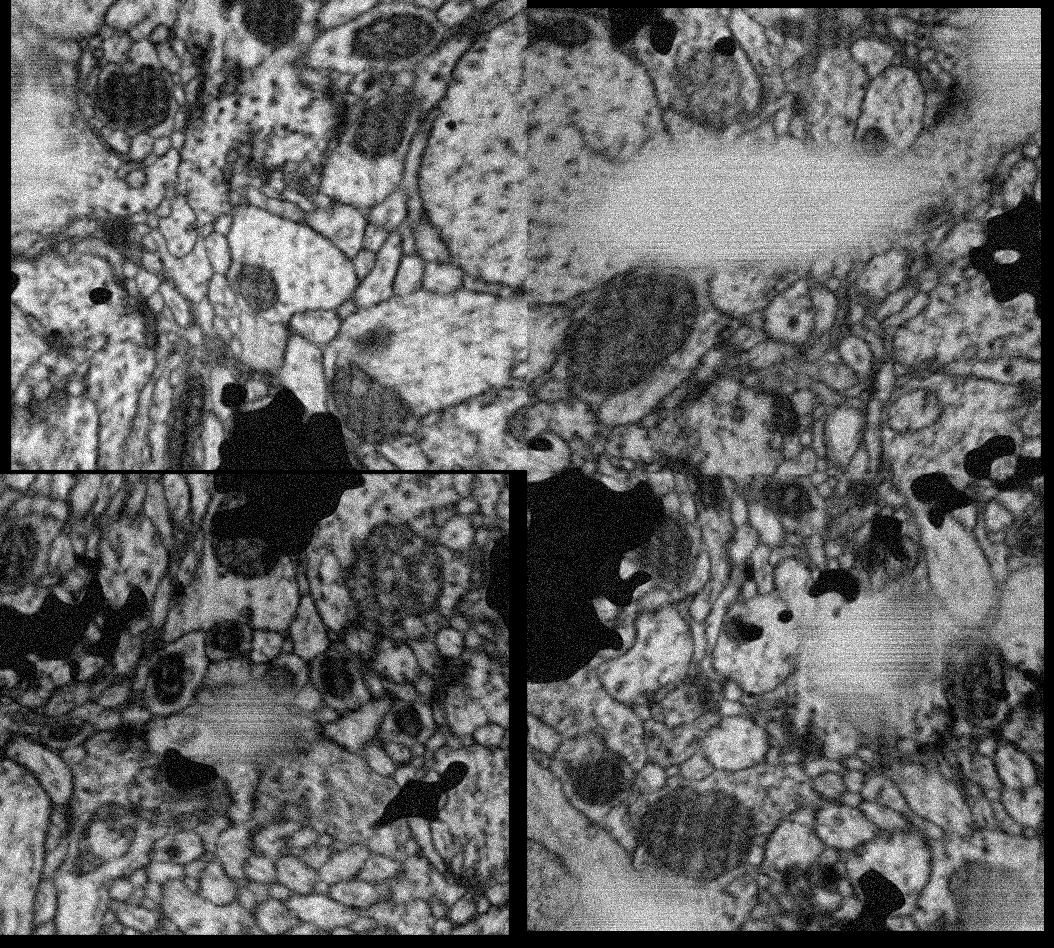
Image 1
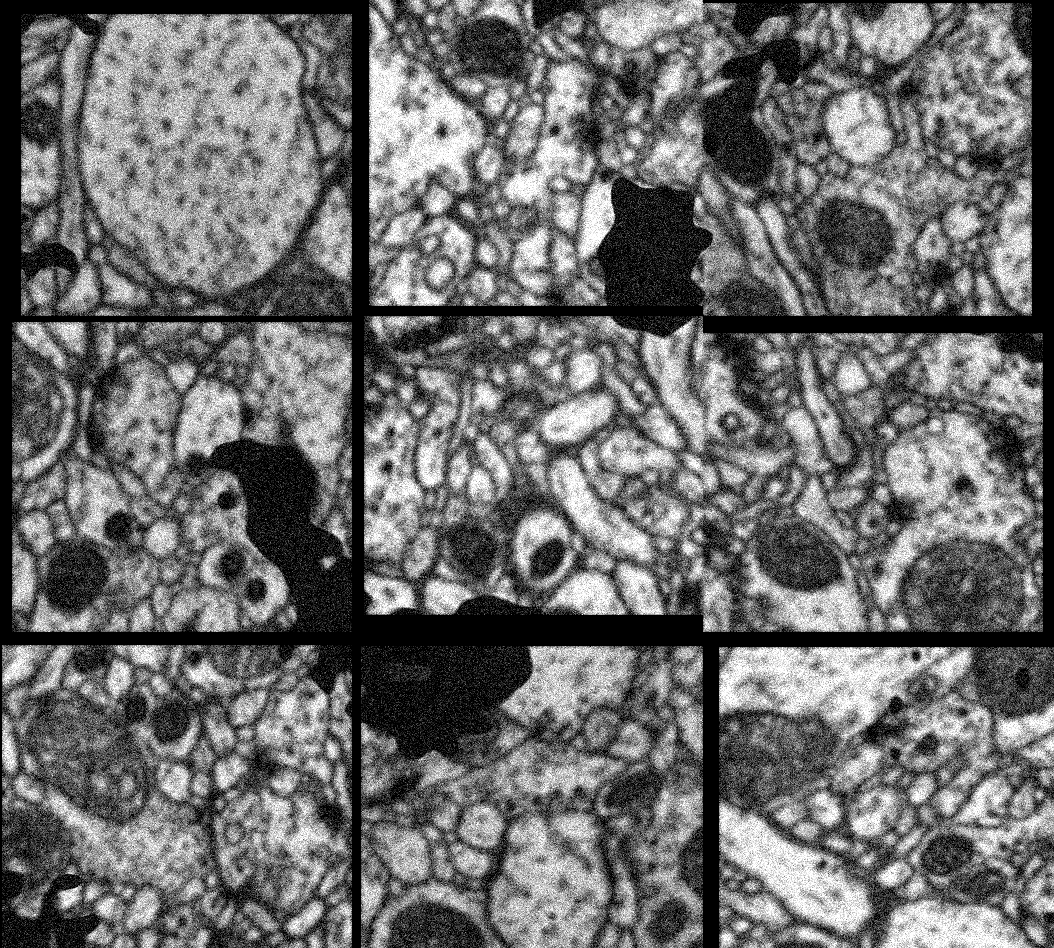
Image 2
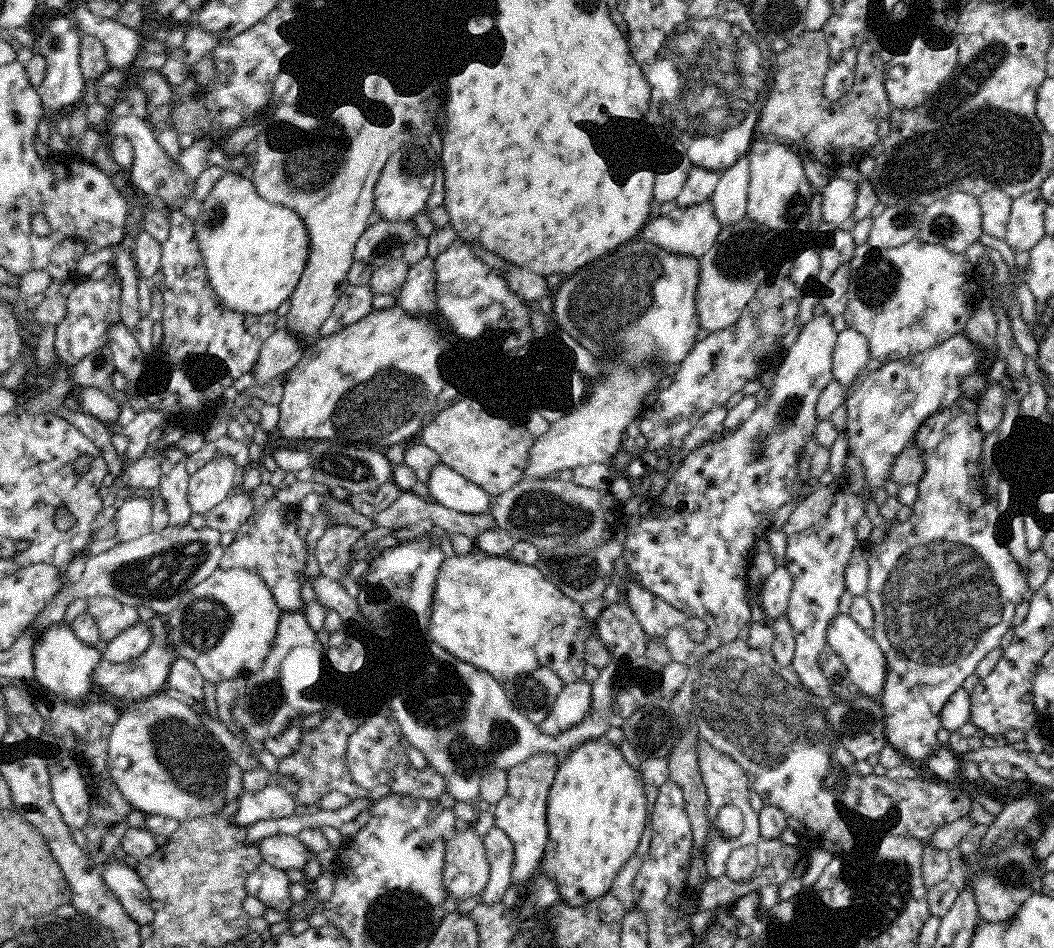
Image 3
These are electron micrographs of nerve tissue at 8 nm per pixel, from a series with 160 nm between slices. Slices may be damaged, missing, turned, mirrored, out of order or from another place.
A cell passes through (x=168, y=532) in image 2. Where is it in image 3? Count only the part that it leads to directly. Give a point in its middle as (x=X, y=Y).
(x=839, y=197)

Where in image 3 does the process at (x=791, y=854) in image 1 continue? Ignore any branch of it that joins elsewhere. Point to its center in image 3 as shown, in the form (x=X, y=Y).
(x=269, y=884)

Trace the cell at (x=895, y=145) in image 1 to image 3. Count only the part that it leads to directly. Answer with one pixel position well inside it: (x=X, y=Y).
(x=927, y=58)

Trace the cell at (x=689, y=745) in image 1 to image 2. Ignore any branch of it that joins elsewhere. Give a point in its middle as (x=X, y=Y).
(x=804, y=112)

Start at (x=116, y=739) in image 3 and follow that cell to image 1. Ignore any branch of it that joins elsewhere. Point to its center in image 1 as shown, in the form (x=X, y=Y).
(x=735, y=744)

